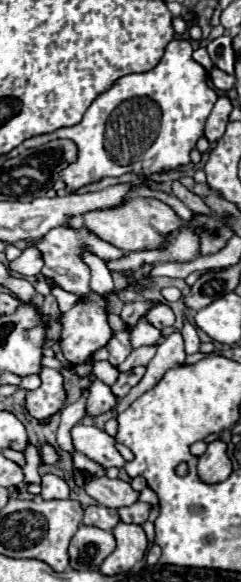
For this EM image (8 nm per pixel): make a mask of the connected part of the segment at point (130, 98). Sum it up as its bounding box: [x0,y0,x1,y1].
[22,37,218,191]

